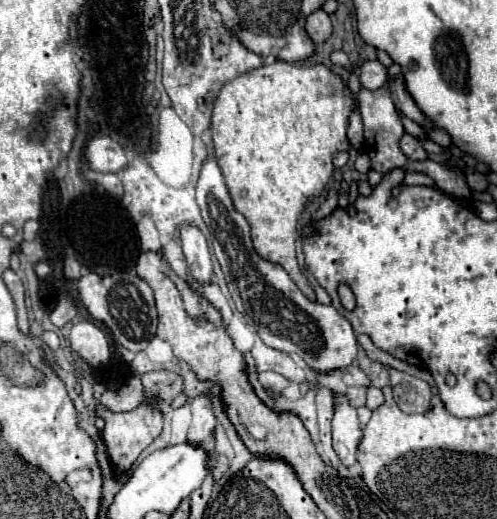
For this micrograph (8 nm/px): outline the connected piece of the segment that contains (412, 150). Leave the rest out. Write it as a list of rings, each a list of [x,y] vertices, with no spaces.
[[[404,135],[400,139],[400,149],[402,153],[408,157],[408,159],[426,159],[426,151],[424,147],[420,145],[420,141],[412,135]]]

